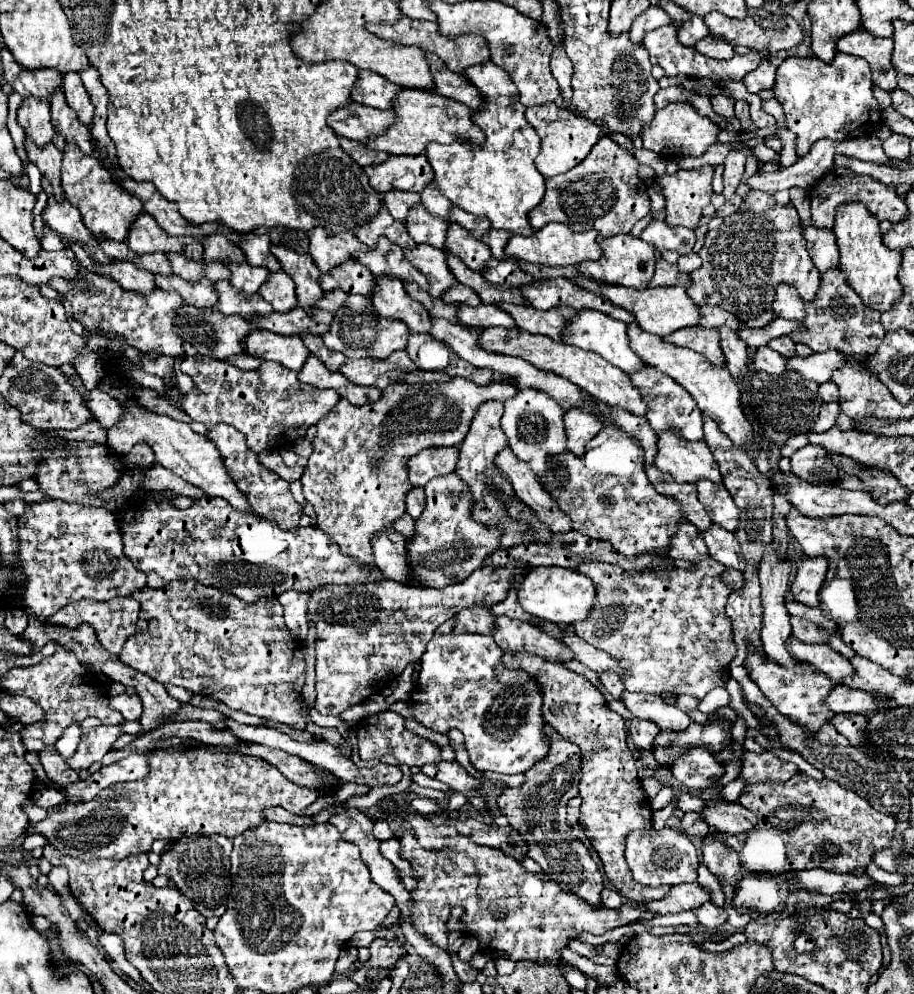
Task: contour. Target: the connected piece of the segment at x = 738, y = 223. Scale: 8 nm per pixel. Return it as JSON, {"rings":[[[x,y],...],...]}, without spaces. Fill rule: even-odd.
{"rings":[[[751,191],[743,197],[741,209],[723,223],[707,231],[705,245],[699,251],[703,265],[689,273],[691,287],[687,295],[697,305],[717,305],[733,313],[745,327],[765,327],[775,319],[771,303],[775,287],[781,281],[795,285],[805,301],[813,301],[819,289],[819,271],[807,253],[801,219],[793,203],[779,205],[773,195]]]}

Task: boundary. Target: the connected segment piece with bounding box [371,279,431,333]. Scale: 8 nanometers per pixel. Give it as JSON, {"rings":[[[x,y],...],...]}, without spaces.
{"rings":[[[375,279],[375,295],[373,307],[379,315],[389,319],[399,319],[407,323],[411,331],[425,333],[431,329],[429,313],[421,303],[411,299],[407,291],[403,289],[403,283],[399,279]]]}

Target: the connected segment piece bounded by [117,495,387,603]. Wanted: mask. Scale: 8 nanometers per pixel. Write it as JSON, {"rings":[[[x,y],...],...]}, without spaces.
{"rings":[[[135,495],[119,511],[117,523],[125,555],[147,575],[147,587],[151,589],[161,589],[175,579],[193,579],[207,587],[231,591],[231,595],[247,603],[255,603],[259,599],[279,597],[289,589],[313,591],[327,583],[367,585],[387,579],[375,563],[363,567],[357,559],[343,555],[335,539],[319,527],[283,531],[263,517],[231,511],[231,505],[219,497],[203,495],[181,511],[167,497],[153,499],[151,495]]]}

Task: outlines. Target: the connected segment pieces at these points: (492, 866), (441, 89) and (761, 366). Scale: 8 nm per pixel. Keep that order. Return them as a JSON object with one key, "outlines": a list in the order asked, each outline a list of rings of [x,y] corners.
{"outlines":[[[[477,845],[477,871],[481,875],[477,897],[469,897],[463,901],[465,915],[461,917],[467,925],[467,933],[479,937],[483,951],[505,951],[513,961],[533,961],[543,965],[545,961],[557,961],[559,949],[567,945],[567,941],[577,933],[593,933],[603,935],[613,927],[627,925],[629,921],[639,921],[645,911],[655,915],[681,913],[701,907],[711,899],[711,891],[701,887],[699,883],[675,885],[661,901],[649,901],[639,905],[623,903],[619,909],[609,907],[591,907],[583,903],[577,895],[569,891],[561,891],[551,879],[539,873],[527,873],[527,869],[509,855],[503,855],[499,849],[479,847]]],[[[425,53],[425,59],[429,63],[431,75],[433,75],[433,91],[447,97],[455,99],[459,103],[465,103],[471,111],[477,111],[483,103],[479,91],[467,83],[467,79],[459,73],[453,73],[447,69],[447,65],[435,55],[435,53]]],[[[759,347],[759,349],[753,351],[753,363],[751,363],[751,367],[755,371],[765,371],[769,375],[781,375],[781,373],[787,371],[785,363],[787,363],[787,359],[781,357],[779,353],[771,351],[769,347]]]]}

